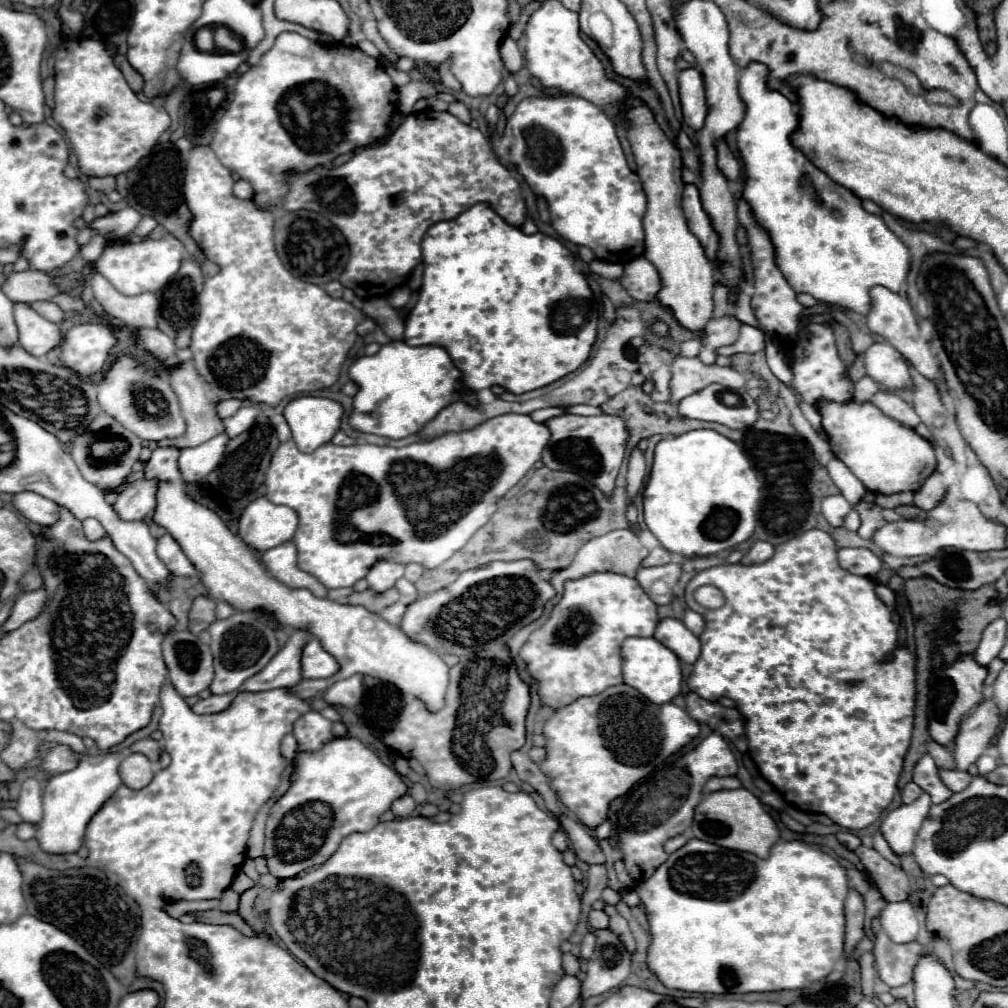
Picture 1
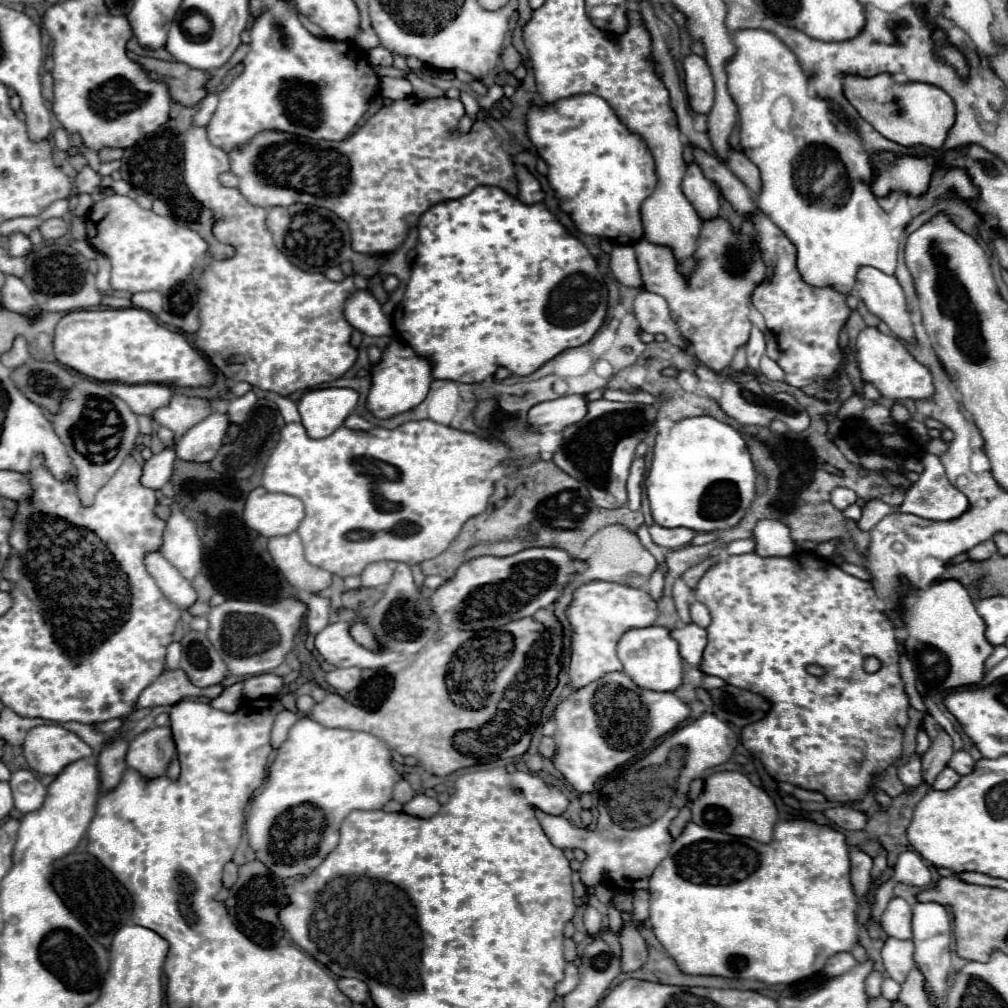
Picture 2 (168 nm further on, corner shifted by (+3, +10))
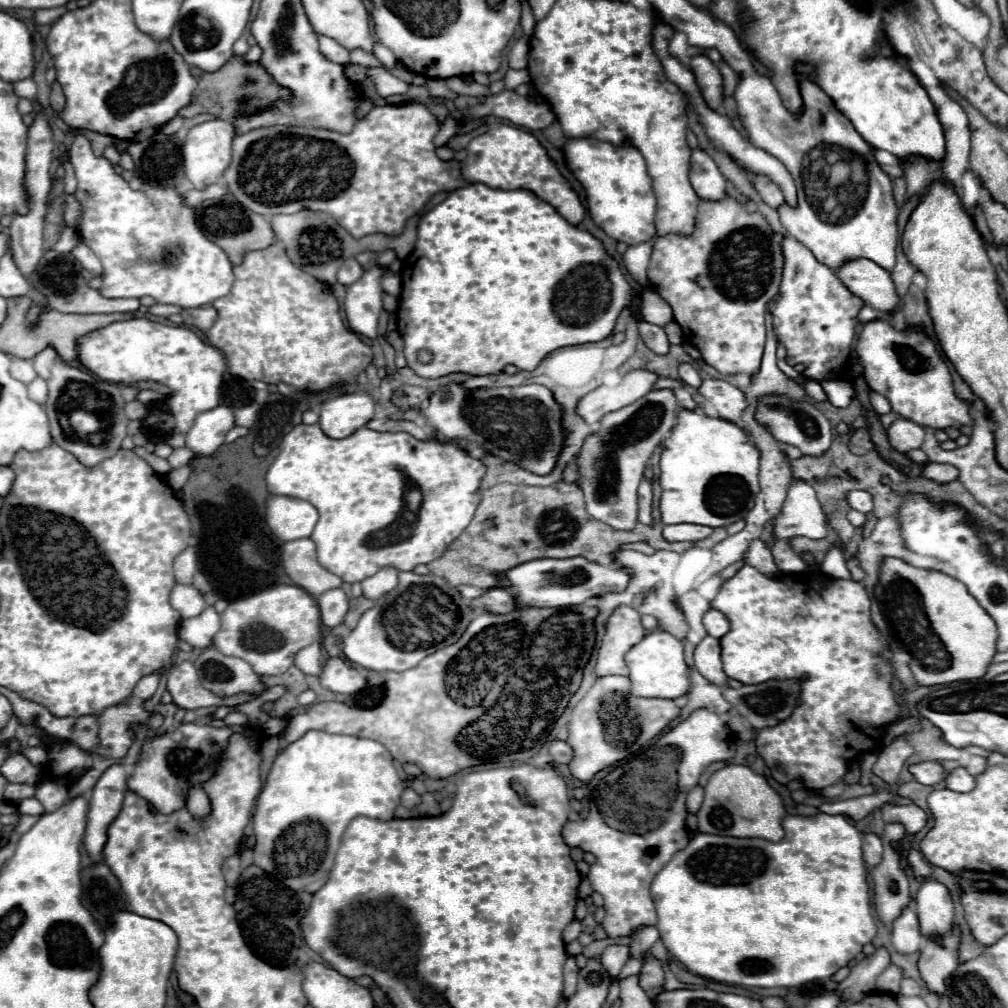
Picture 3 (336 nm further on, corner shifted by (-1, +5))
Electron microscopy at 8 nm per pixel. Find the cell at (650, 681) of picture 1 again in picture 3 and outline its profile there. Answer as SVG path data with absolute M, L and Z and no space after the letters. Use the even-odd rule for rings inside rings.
M666 631L646 633L644 639L626 653L626 665L630 669L632 695L676 699L690 689L688 669L684 663L684 647L682 647L682 641L676 639L672 633L666 633Z

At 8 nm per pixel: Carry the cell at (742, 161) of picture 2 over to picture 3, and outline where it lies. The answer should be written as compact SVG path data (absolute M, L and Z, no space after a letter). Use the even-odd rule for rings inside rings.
M750 175L754 189L758 191L758 195L762 197L762 201L770 207L778 207L780 203L784 203L784 195L780 191L780 187L776 187L776 183L772 183L766 175Z

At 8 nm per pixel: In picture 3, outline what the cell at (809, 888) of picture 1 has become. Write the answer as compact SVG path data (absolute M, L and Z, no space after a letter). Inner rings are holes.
M818 813L814 817L790 815L784 819L784 839L778 843L770 843L766 839L736 839L736 837L720 837L710 833L696 833L690 843L678 851L672 861L654 877L652 881L652 899L658 913L656 929L660 931L660 939L664 941L668 953L686 965L688 971L730 985L742 987L800 987L810 981L822 981L832 977L840 967L848 965L856 959L866 943L870 943L876 935L876 923L870 913L870 893L866 883L866 865L862 861L862 835L854 829L852 821L842 815L826 815Z

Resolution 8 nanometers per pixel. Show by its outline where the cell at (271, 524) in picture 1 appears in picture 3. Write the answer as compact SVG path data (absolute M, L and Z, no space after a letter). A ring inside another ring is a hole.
M276 497L266 499L266 523L280 541L310 537L318 521L318 511L302 499Z

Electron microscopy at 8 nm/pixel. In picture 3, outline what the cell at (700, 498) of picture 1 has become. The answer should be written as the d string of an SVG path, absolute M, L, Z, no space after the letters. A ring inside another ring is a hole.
M682 411L672 435L664 441L660 457L662 523L728 527L740 521L754 507L754 499L760 491L758 459L760 451L740 427L724 419Z

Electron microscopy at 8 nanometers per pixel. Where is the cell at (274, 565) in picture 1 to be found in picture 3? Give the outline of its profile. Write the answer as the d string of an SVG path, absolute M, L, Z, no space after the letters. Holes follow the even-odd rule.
M296 539L296 541L284 543L282 563L292 583L302 587L314 597L342 585L342 579L338 575L332 575L318 565L316 549L310 539Z

